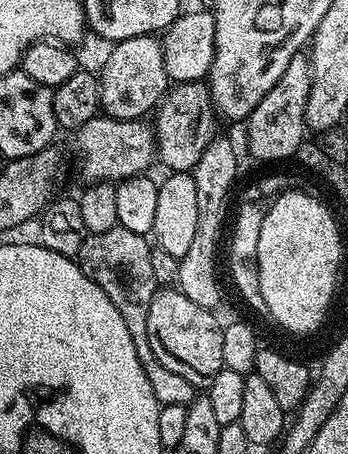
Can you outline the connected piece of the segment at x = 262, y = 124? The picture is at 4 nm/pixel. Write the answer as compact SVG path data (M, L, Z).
M297 54L290 62L286 74L274 82L274 90L254 106L248 116L248 148L256 160L289 160L294 157L300 143L306 140L304 123L304 107L310 94L310 74L308 73L308 57Z

